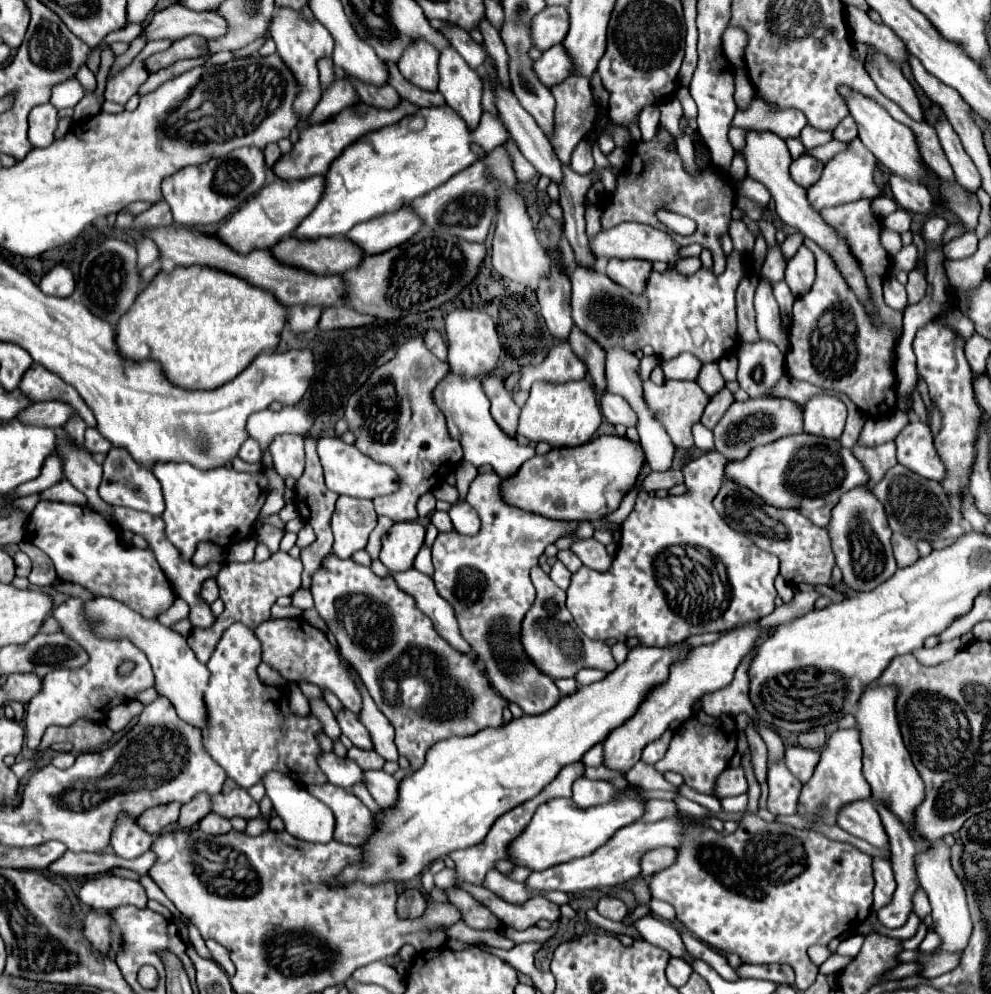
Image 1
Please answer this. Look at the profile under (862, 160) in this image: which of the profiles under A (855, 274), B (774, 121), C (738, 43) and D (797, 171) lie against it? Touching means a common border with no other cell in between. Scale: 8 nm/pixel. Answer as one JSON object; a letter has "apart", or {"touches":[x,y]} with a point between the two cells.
{"A":{"touches":[810,203]},"B":"apart","C":"apart","D":{"touches":[819,177]}}

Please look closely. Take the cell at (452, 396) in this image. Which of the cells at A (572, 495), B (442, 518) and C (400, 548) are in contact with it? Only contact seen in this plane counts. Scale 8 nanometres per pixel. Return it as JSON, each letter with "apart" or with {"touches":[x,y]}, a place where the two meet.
{"A":{"touches":[518,468]},"B":"apart","C":"apart"}

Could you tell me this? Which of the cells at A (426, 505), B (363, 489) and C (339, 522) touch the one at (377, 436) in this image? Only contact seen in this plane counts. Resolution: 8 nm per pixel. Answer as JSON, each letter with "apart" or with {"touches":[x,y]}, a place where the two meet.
{"A":{"touches":[418,500]},"B":{"touches":[384,463]},"C":{"touches":[374,508]}}

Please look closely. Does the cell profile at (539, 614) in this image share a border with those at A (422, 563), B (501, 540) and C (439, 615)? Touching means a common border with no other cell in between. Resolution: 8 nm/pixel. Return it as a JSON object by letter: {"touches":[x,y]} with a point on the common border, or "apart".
{"A":"apart","B":{"touches":[524,650]},"C":"apart"}

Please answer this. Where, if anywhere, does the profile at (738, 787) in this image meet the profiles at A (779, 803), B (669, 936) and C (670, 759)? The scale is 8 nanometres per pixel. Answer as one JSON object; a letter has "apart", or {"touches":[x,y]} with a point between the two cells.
{"A":"apart","B":"apart","C":{"touches":[717,779]}}

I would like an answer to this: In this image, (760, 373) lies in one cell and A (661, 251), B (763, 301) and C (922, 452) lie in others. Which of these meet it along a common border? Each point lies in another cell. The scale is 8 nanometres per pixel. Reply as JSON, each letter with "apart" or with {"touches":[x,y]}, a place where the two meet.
{"A":"apart","B":{"touches":[774,343]},"C":"apart"}

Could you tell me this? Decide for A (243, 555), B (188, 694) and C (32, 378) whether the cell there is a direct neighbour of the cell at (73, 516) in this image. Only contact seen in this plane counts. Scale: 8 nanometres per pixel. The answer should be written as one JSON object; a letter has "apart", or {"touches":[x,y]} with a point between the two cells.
{"A":"apart","B":{"touches":[127,605]},"C":"apart"}

